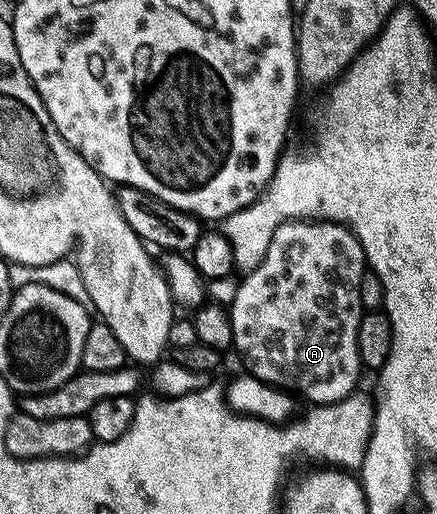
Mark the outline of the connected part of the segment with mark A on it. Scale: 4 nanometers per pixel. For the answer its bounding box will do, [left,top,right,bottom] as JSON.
[229,220,365,406]

